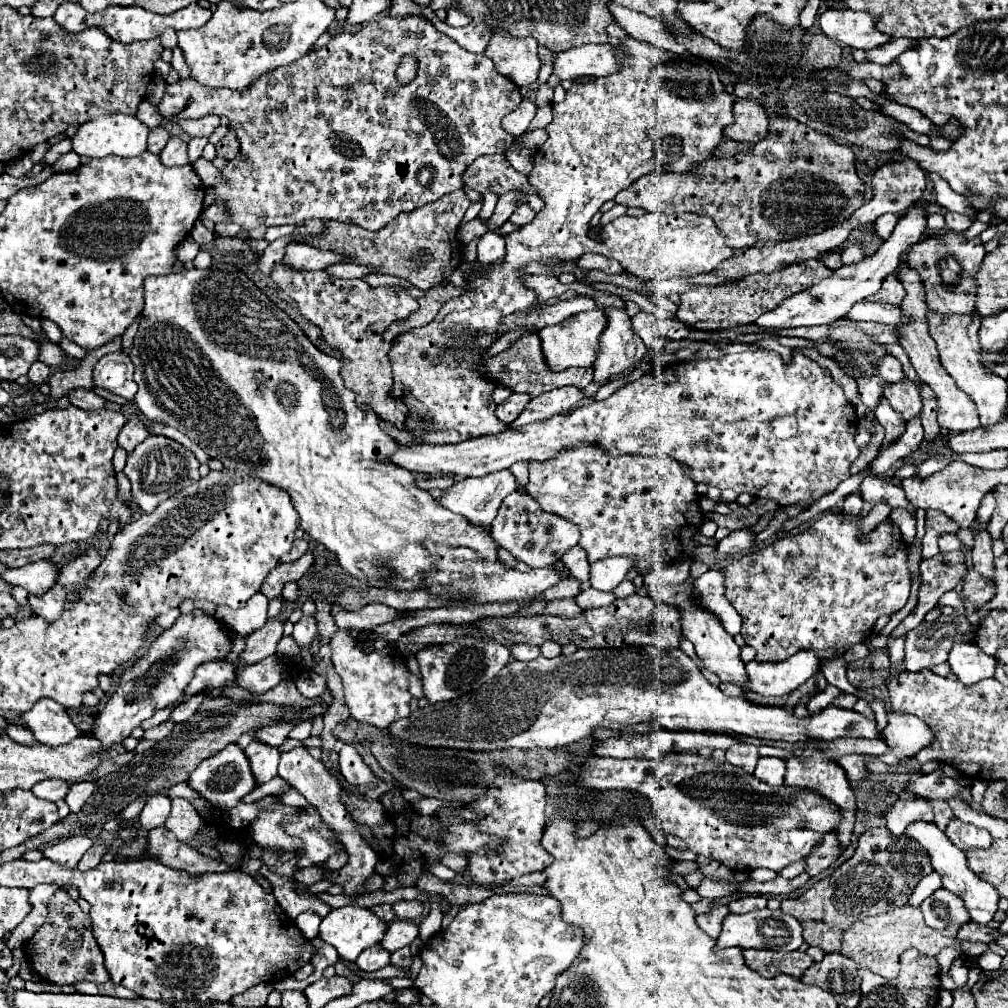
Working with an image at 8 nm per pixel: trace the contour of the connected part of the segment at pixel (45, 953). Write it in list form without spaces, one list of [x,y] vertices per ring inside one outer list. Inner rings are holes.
[[[59,888],[49,900],[49,914],[45,924],[35,932],[29,944],[29,960],[35,972],[53,984],[75,984],[75,982],[95,982],[103,984],[109,980],[109,972],[103,962],[103,952],[91,932],[89,914],[85,914],[79,904],[67,894],[65,888]]]

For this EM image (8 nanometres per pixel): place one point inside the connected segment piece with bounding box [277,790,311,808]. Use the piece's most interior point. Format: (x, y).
(293, 798)

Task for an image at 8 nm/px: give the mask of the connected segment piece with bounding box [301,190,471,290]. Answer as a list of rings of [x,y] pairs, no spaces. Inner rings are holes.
[[[455,190],[437,202],[425,204],[411,212],[399,214],[391,224],[377,232],[369,232],[357,224],[345,224],[339,220],[325,220],[321,234],[301,238],[305,244],[319,250],[329,250],[349,258],[353,264],[373,266],[377,274],[389,274],[411,282],[419,290],[429,290],[439,284],[447,284],[451,274],[461,264],[461,244],[457,240],[457,228],[463,220],[469,200],[463,190]]]

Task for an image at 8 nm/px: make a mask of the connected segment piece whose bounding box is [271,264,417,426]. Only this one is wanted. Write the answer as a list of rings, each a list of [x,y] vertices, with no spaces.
[[[279,264],[271,272],[271,278],[283,292],[287,292],[297,302],[301,314],[309,322],[317,324],[321,328],[323,338],[333,348],[337,348],[341,356],[347,360],[347,364],[341,370],[341,376],[345,386],[357,394],[359,404],[369,404],[379,418],[385,418],[395,426],[403,426],[407,418],[407,406],[401,400],[389,398],[393,380],[387,352],[391,344],[383,342],[381,332],[393,320],[401,320],[409,316],[413,310],[417,310],[417,300],[407,296],[405,292],[393,290],[391,286],[373,288],[363,280],[335,280],[321,270],[307,272],[287,268],[283,264]]]

